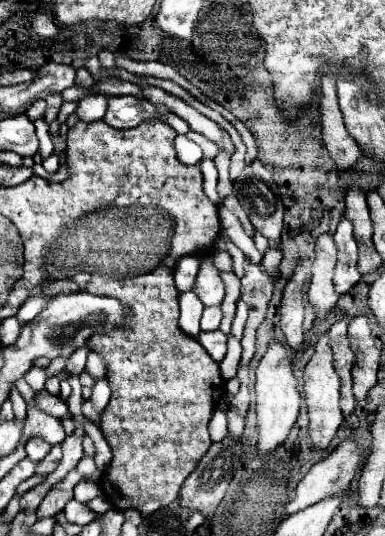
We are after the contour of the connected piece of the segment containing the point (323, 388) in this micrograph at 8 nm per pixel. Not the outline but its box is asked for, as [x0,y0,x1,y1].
[303,335,343,449]

